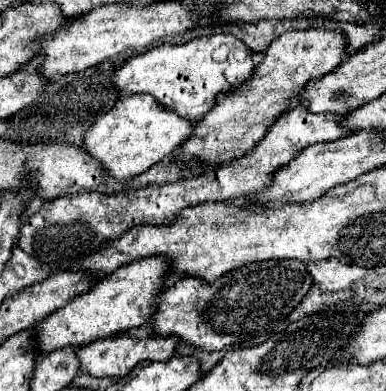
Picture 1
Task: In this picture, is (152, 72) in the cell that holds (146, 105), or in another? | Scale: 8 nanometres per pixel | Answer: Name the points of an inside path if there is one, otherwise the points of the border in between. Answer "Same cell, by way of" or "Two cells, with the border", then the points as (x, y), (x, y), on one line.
Two cells, with the border (121, 94), (150, 94), (161, 106), (176, 112), (187, 120), (194, 121)

